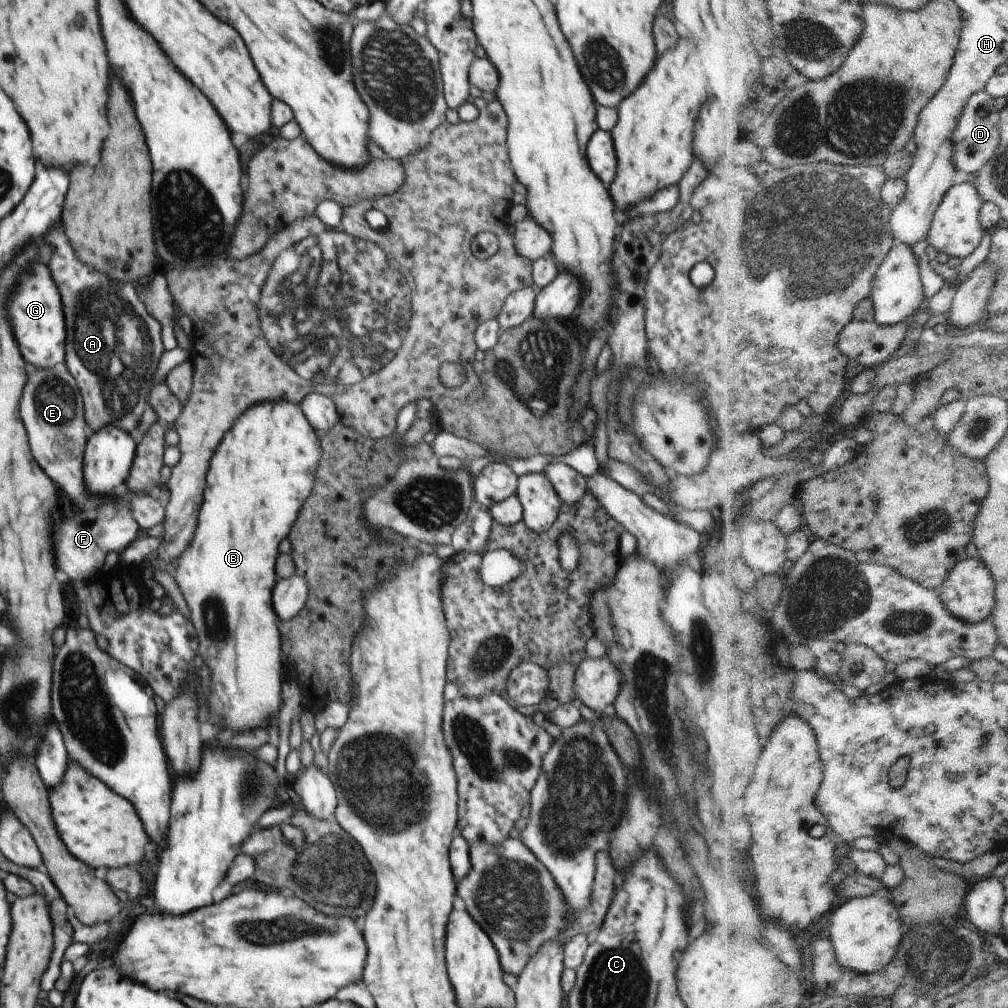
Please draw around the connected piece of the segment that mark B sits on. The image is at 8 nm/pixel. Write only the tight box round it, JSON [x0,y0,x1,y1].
[172,399,322,732]

